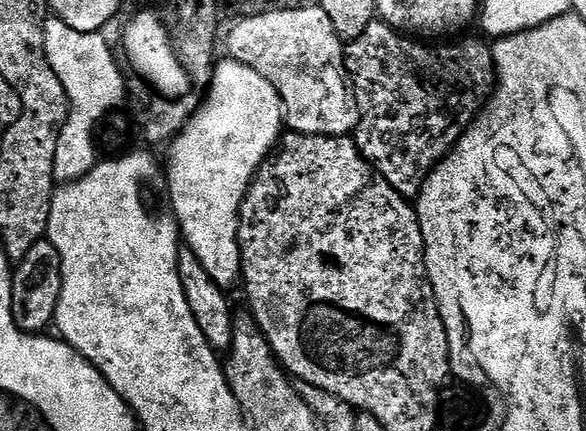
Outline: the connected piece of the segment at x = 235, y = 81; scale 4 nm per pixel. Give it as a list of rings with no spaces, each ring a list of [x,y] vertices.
[[[230,57],[217,61],[216,71],[212,73],[212,85],[207,87],[206,94],[208,99],[197,108],[193,118],[191,115],[185,121],[167,147],[168,198],[172,201],[171,213],[175,217],[183,245],[193,250],[202,267],[210,272],[210,280],[214,280],[214,284],[231,288],[242,278],[242,256],[238,240],[242,200],[252,187],[260,165],[281,141],[286,126],[286,111],[279,92],[272,87],[270,80],[266,80],[266,76]]]

